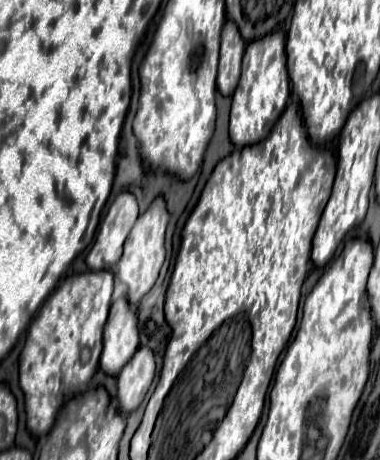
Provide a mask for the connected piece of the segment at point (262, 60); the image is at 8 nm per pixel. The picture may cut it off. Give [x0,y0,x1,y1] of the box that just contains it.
[230,31,290,147]

